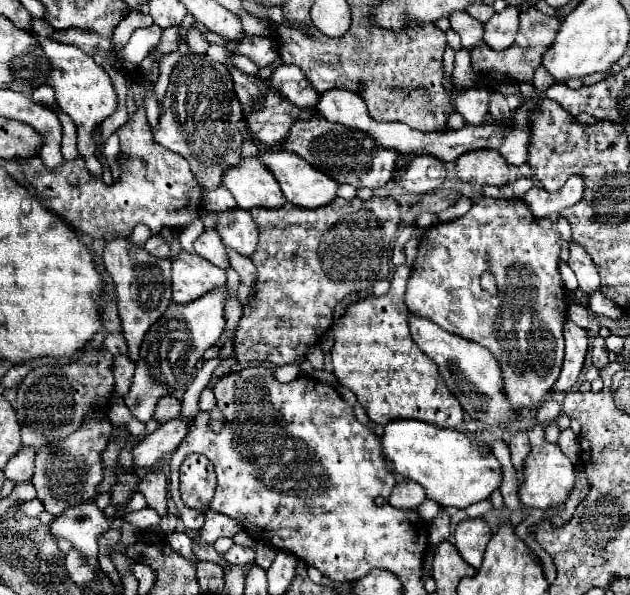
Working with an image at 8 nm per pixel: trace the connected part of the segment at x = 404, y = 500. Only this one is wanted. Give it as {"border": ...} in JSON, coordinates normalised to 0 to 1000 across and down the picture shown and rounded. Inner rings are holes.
{"border":[[[641,808],[632,812],[625,818],[625,825],[619,829],[619,835],[613,839],[613,845],[619,845],[622,852],[632,855],[644,855],[644,859],[660,859],[663,849],[676,839],[676,832],[670,829],[670,818],[657,808]]]}

